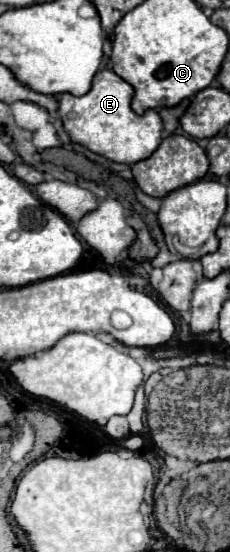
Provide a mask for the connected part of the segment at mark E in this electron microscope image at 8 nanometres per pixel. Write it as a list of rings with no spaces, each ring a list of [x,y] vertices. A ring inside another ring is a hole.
[[[102,69],[94,75],[92,89],[86,95],[74,97],[70,93],[64,93],[60,97],[58,113],[62,117],[66,133],[74,143],[84,145],[86,149],[114,163],[134,165],[142,159],[148,159],[158,149],[162,141],[162,119],[158,111],[146,111],[144,115],[136,115],[130,109],[132,95],[132,85],[120,79],[114,71]]]

